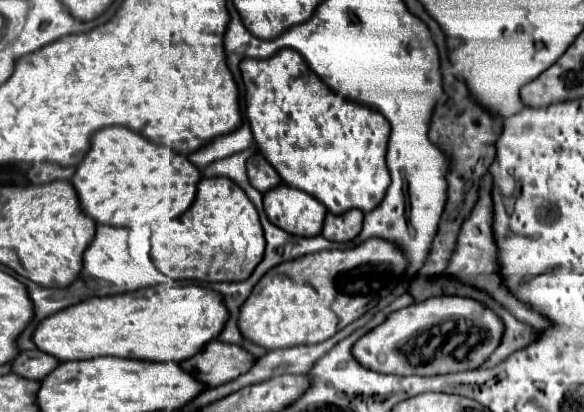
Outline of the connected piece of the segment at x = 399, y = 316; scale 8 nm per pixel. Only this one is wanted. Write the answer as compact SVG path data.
M437 295L437 297L429 297L423 303L413 303L405 309L393 311L379 327L375 327L371 333L363 335L355 343L353 355L361 365L379 373L393 373L393 375L459 373L459 371L479 369L489 359L489 355L499 347L501 339L503 339L503 321L485 303L461 295Z

